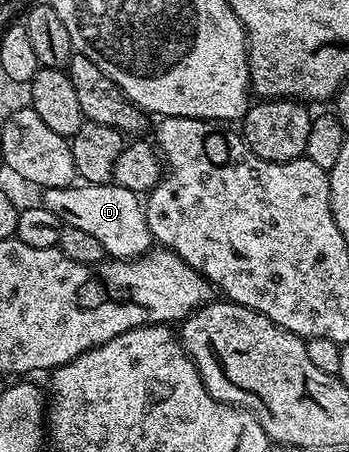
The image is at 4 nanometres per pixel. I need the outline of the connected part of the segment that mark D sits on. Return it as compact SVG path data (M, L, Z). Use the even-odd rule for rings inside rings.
M76 182L68 188L44 188L42 207L53 210L64 226L85 230L101 242L104 253L112 260L136 260L151 251L153 241L147 210L140 193L125 190L125 186L108 182L89 184Z

